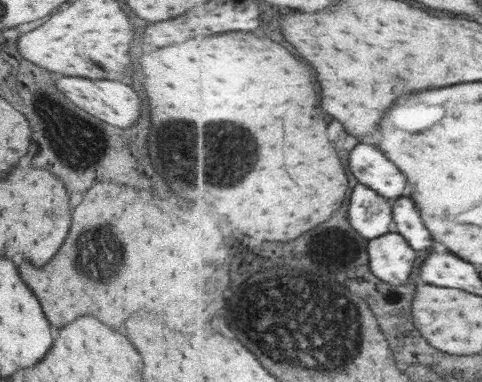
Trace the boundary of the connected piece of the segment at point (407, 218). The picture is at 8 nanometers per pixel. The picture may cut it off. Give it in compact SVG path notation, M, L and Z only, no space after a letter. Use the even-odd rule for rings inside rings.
M401 197L399 201L395 201L395 215L396 231L401 232L404 238L407 239L417 251L421 249L429 249L433 247L435 239L433 233L427 229L423 215L417 207L417 203L409 197Z

